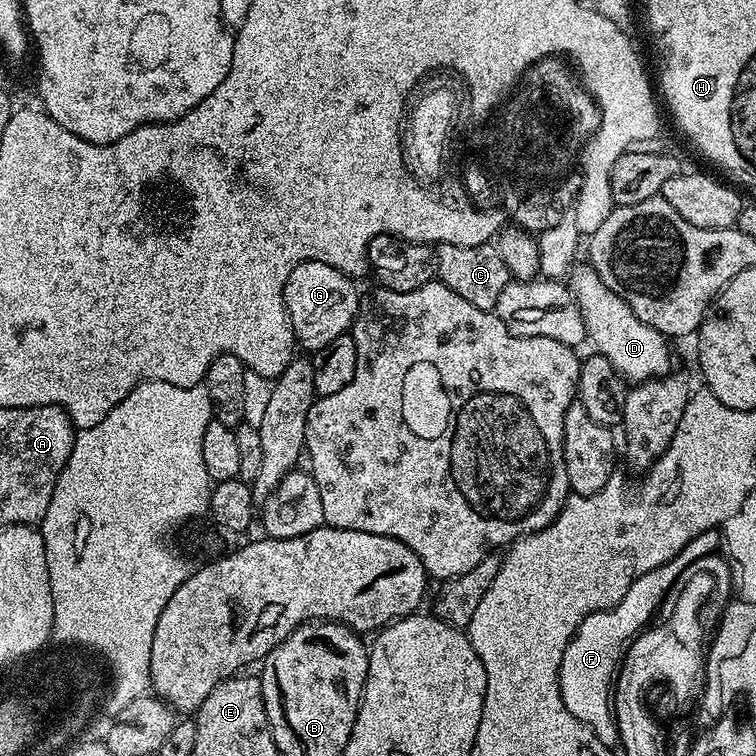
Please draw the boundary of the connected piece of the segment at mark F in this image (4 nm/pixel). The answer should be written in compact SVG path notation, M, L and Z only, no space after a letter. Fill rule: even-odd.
M711 528L703 531L702 534L696 535L682 548L682 550L670 559L668 563L662 566L656 566L653 570L648 570L646 574L636 578L634 582L628 584L626 593L612 608L606 611L596 611L584 618L582 623L576 628L575 634L571 641L567 644L566 650L563 652L562 662L559 668L559 688L560 697L563 704L570 714L574 714L579 721L585 724L585 727L592 729L595 736L603 743L609 746L615 745L619 741L619 732L616 728L615 711L614 711L614 683L615 675L618 671L619 663L623 659L623 653L627 644L653 619L652 614L657 610L666 594L673 591L677 582L683 575L691 569L695 563L699 563L703 559L707 559L717 549L723 547L723 533L717 528Z

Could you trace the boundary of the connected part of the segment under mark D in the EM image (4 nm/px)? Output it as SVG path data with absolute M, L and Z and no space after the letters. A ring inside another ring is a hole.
M578 266L571 269L572 277L566 280L568 289L576 300L578 310L584 319L584 331L587 339L599 355L605 356L614 366L619 376L625 381L639 382L651 380L654 376L667 376L672 364L672 356L668 353L669 341L658 330L646 326L630 310L630 306L618 294L614 294L598 278L598 274L590 266Z

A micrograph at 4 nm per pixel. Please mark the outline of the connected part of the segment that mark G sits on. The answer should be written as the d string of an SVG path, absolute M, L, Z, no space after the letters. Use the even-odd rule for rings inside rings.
M307 260L290 270L290 278L286 278L284 287L284 301L292 333L296 335L301 349L315 350L326 346L326 342L334 342L334 338L345 335L351 329L362 299L361 293L356 293L352 284L355 283L349 277L326 262Z

